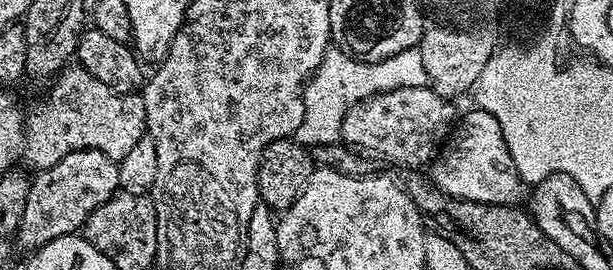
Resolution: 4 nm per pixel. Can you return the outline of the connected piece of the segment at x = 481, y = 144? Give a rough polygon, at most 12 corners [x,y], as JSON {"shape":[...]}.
{"shape":[[489,111],[458,118],[429,176],[461,201],[506,205],[521,185]]}

